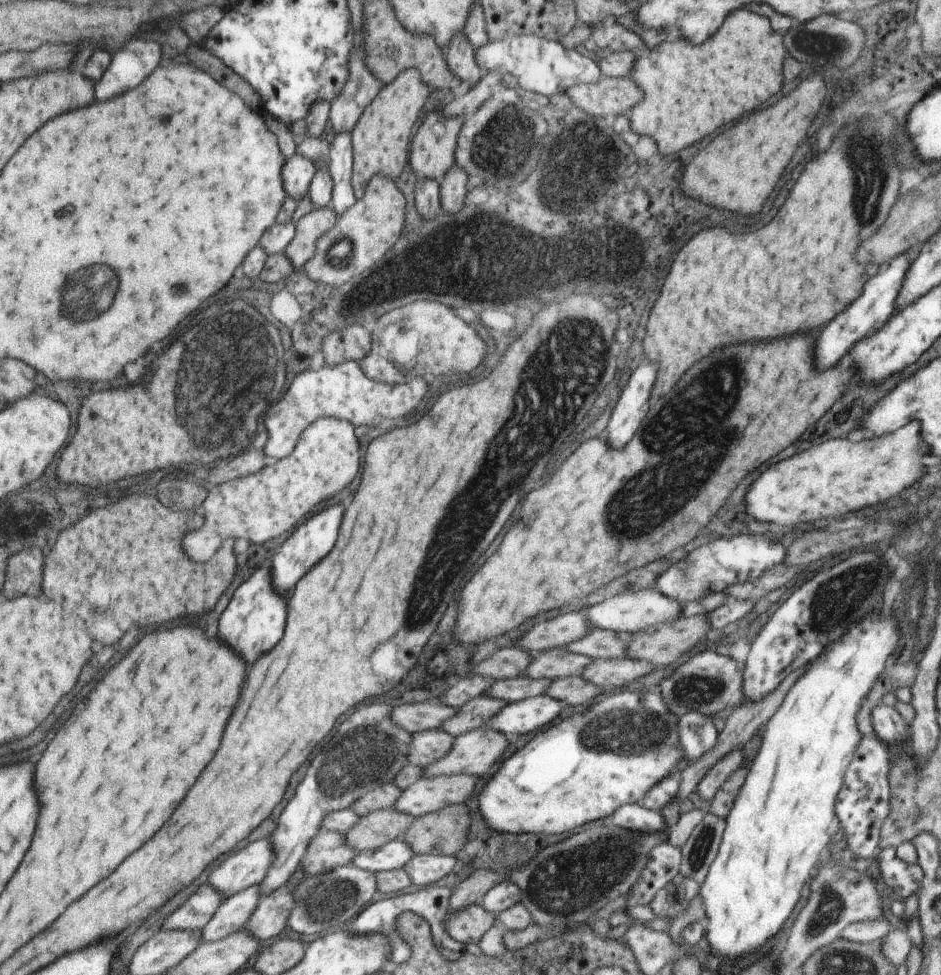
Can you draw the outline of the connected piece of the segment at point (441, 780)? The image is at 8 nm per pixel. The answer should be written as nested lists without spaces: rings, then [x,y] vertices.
[[[470,773],[422,777],[402,791],[394,807],[404,814],[421,817],[426,813],[439,811],[445,806],[466,802],[472,796],[476,784],[478,784],[478,777]]]

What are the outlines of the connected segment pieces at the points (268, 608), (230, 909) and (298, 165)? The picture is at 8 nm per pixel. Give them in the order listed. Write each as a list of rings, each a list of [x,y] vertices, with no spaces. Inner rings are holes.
[[[271,567],[268,570],[260,568],[256,570],[248,580],[241,584],[234,592],[234,598],[226,606],[226,612],[222,612],[218,620],[218,632],[216,638],[222,642],[228,642],[228,646],[246,662],[256,662],[262,654],[272,650],[284,632],[286,622],[286,600],[278,598],[278,594],[272,592]]]
[[[254,885],[228,897],[213,914],[208,927],[203,928],[203,940],[219,941],[238,933],[247,926],[262,898],[261,886]]]
[[[299,154],[286,160],[281,170],[283,187],[288,197],[296,202],[309,194],[309,186],[316,174],[314,162]]]

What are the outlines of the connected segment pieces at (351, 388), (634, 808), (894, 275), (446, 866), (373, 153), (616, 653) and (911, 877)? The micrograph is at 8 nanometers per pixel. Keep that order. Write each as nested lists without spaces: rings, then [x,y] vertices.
[[[346,361],[334,366],[325,364],[318,371],[306,370],[294,378],[288,390],[284,392],[284,398],[279,400],[276,406],[272,406],[266,414],[266,428],[268,428],[266,456],[276,460],[290,456],[290,452],[298,444],[302,431],[319,418],[334,417],[351,422],[355,427],[362,424],[364,426],[382,424],[386,418],[398,420],[420,404],[426,390],[428,386],[424,378],[414,378],[408,384],[370,380],[356,361]]]
[[[630,803],[617,808],[612,815],[616,827],[643,833],[660,833],[666,826],[666,819],[658,811],[648,810],[640,803]]]
[[[904,253],[890,261],[888,266],[880,268],[878,273],[865,282],[862,294],[856,299],[856,302],[850,308],[846,308],[842,314],[838,314],[838,318],[834,318],[834,322],[830,322],[830,326],[826,326],[820,332],[820,336],[816,338],[816,348],[814,348],[816,370],[820,370],[820,372],[830,370],[844,354],[850,352],[850,348],[858,340],[870,338],[874,332],[887,324],[896,310],[896,297],[901,289],[904,275],[913,260],[912,253]]]
[[[416,855],[405,864],[404,870],[414,884],[428,886],[457,871],[458,865],[455,855]]]
[[[408,67],[400,71],[392,82],[383,85],[374,100],[362,111],[351,132],[352,184],[357,199],[362,198],[366,185],[375,174],[389,176],[395,182],[400,177],[408,161],[406,158],[412,128],[431,94],[432,89],[422,80],[421,72],[415,67]]]
[[[594,628],[579,641],[570,643],[570,652],[593,659],[615,659],[627,656],[633,633]]]
[[[896,848],[881,849],[875,860],[880,872],[880,882],[889,893],[892,892],[906,899],[919,890],[924,878],[921,866],[900,860]]]

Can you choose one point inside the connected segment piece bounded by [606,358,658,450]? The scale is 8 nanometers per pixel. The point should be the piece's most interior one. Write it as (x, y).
(632, 406)

